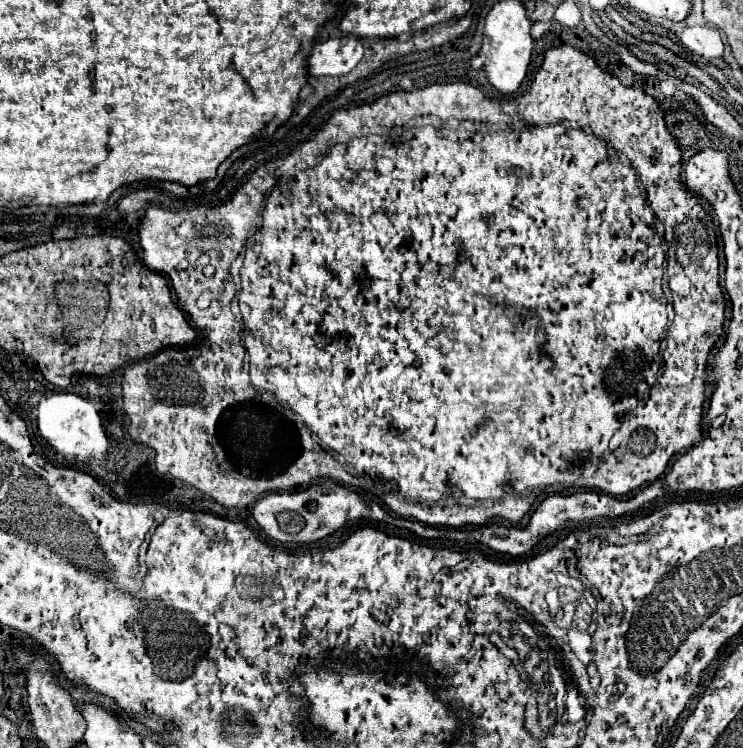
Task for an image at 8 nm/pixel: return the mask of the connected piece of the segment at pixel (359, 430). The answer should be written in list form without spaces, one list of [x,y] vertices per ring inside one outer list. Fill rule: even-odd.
[[[573,46],[549,48],[545,52],[543,64],[525,96],[513,102],[495,101],[498,102],[491,102],[475,86],[460,80],[411,91],[397,90],[371,104],[357,106],[361,110],[353,108],[353,118],[357,118],[357,112],[365,112],[365,124],[371,120],[373,124],[379,124],[379,130],[369,130],[367,126],[365,136],[351,136],[351,108],[333,112],[333,116],[321,124],[315,138],[293,148],[297,170],[287,172],[283,158],[264,164],[250,174],[249,180],[225,206],[221,206],[223,212],[199,206],[189,212],[169,212],[155,204],[147,208],[145,218],[137,226],[143,260],[151,270],[159,270],[171,278],[181,308],[191,314],[195,326],[203,332],[203,338],[195,344],[187,344],[187,348],[159,350],[155,356],[127,366],[121,376],[123,408],[131,418],[129,434],[135,442],[147,444],[155,450],[158,476],[183,480],[227,508],[245,508],[265,492],[309,484],[313,478],[323,476],[351,488],[367,490],[402,517],[405,517],[403,500],[413,500],[415,504],[451,502],[479,504],[477,514],[483,514],[483,518],[474,525],[485,525],[489,518],[503,518],[517,524],[529,513],[535,498],[549,487],[561,488],[563,484],[565,490],[575,486],[599,490],[611,496],[625,496],[631,490],[655,482],[665,472],[677,450],[699,442],[707,360],[715,342],[723,334],[725,298],[719,286],[715,224],[701,198],[685,190],[681,180],[683,150],[667,130],[659,102],[639,88],[621,84],[619,78],[603,72],[591,56]],[[207,264],[215,266],[213,278],[203,276]],[[677,272],[683,272],[691,280],[689,296],[677,296],[670,290],[668,280]],[[205,288],[211,288],[211,306],[201,310],[195,302]],[[515,376],[531,376],[531,380],[515,380]]]

